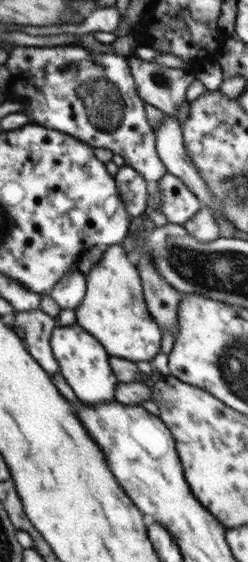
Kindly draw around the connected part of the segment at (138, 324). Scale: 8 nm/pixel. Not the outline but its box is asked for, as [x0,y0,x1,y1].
[75,244,163,362]

